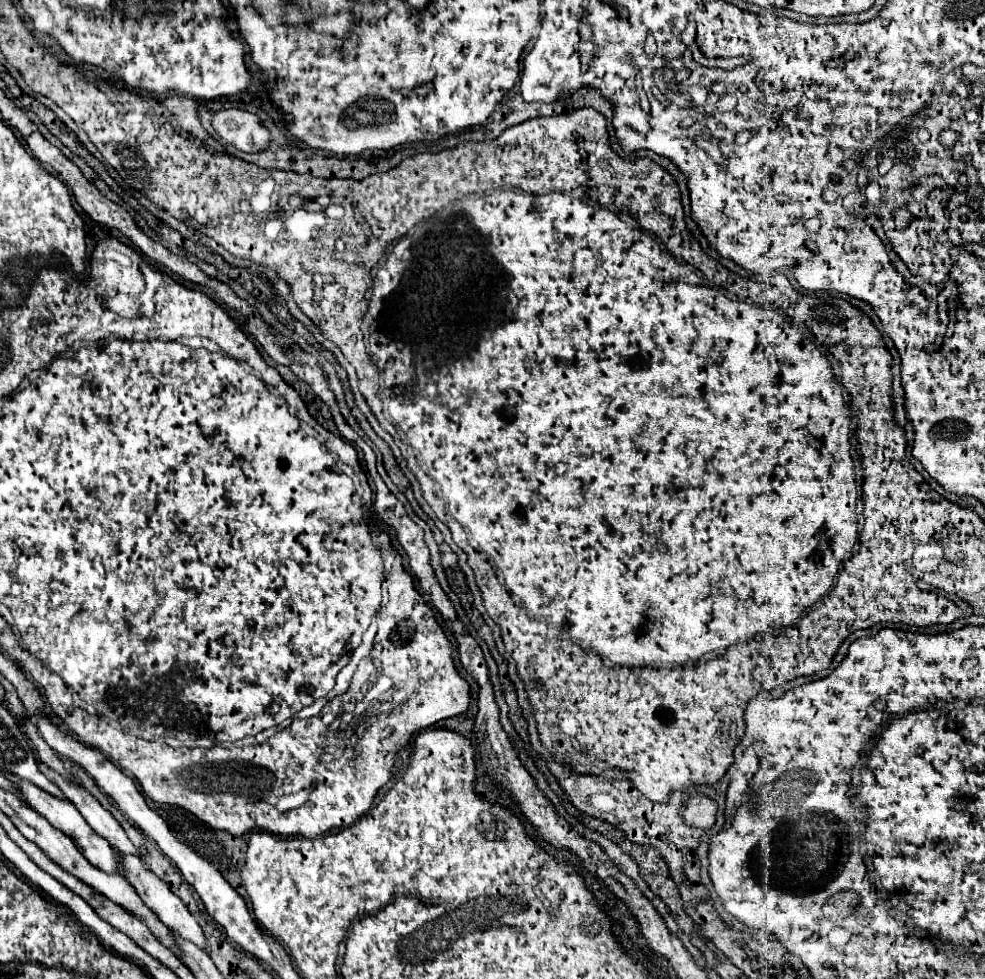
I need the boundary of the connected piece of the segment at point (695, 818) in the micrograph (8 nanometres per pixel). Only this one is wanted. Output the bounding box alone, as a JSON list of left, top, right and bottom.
[680,796,716,830]

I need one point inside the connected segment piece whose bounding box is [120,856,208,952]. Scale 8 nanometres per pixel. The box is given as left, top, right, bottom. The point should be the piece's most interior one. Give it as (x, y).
(168, 907)

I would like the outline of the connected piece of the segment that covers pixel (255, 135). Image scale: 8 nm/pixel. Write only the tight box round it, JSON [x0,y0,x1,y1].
[212,110,270,154]

